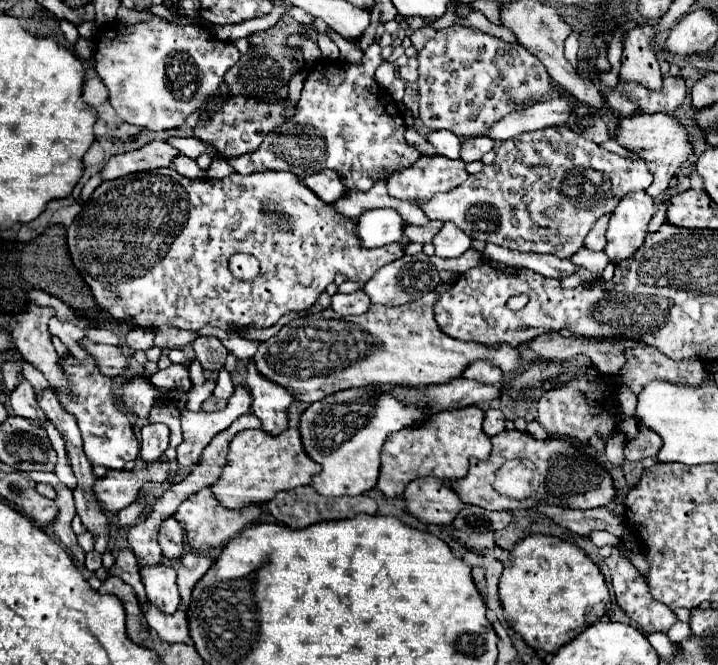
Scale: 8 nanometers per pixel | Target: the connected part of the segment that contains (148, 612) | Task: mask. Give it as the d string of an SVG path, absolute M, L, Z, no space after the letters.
M147 602L141 608L141 612L145 614L149 628L153 628L161 640L165 640L165 642L191 642L185 610L179 608L175 614L165 614L165 612L157 610L157 606Z

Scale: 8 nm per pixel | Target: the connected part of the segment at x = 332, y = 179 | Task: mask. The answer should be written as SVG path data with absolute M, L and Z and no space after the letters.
M321 170L321 172L309 174L307 178L303 178L303 182L327 204L333 204L337 198L345 194L345 186L333 170Z

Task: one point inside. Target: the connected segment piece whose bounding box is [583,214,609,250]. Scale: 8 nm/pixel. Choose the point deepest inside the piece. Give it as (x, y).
(595, 240)

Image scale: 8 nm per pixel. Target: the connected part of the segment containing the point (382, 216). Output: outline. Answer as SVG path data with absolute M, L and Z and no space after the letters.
M393 208L367 210L357 220L357 234L367 248L401 242L405 222Z

